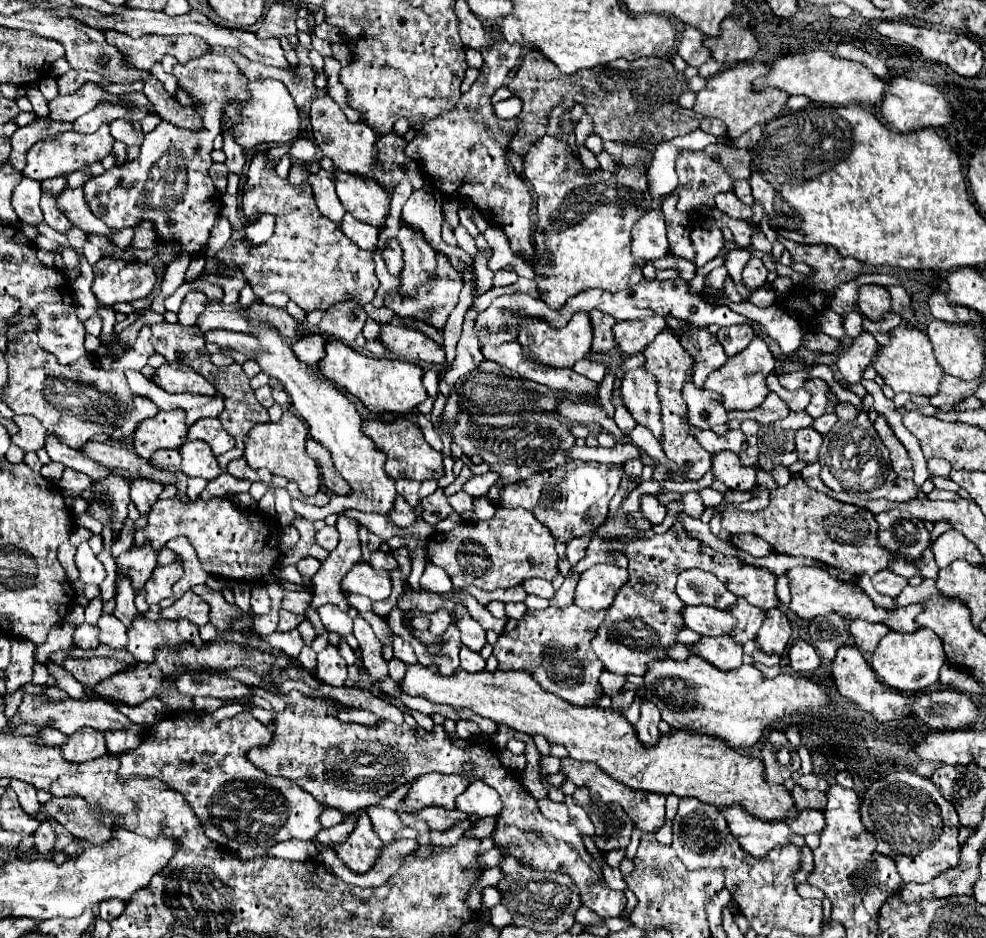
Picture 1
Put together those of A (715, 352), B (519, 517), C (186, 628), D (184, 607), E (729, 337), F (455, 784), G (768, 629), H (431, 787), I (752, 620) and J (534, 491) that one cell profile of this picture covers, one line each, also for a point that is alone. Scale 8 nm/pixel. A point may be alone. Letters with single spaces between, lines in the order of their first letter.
A
B
C
D
E
F H
G
I
J

